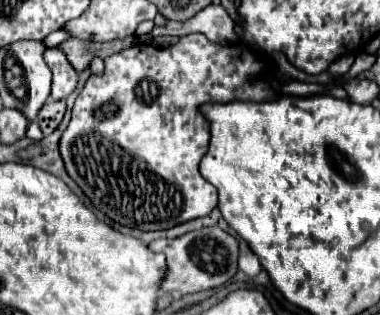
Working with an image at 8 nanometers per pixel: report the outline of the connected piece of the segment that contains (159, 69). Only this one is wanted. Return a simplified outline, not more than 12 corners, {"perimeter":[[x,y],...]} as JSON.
{"perimeter":[[188,34],[90,76],[70,178],[130,228],[202,218],[212,102],[270,102],[262,52]]}

